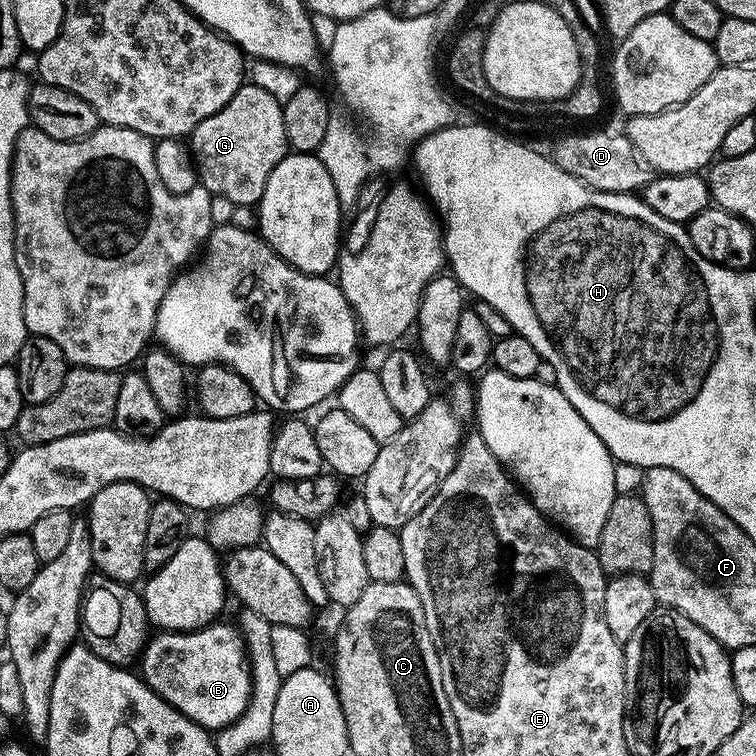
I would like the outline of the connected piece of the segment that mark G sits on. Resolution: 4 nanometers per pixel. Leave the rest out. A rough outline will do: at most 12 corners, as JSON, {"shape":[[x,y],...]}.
{"shape":[[251,82],[198,122],[199,183],[259,205],[289,152],[283,103]]}

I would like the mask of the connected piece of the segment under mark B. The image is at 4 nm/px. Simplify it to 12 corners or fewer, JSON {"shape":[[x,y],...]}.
{"shape":[[232,623],[157,631],[139,675],[219,730],[252,693]]}

